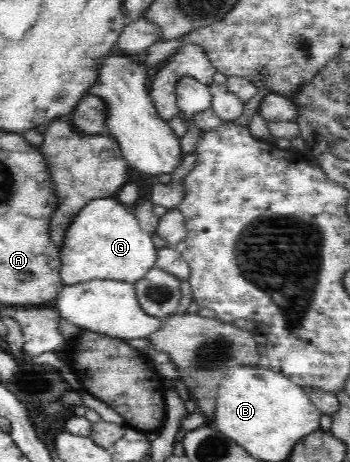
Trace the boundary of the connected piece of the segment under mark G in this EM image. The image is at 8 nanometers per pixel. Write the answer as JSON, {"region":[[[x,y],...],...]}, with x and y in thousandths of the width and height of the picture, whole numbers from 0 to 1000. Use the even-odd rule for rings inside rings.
{"region":[[[323,424],[266,431],[226,457],[186,500],[183,535],[171,541],[171,602],[186,619],[263,604],[386,613],[449,563],[451,537],[434,511],[394,483],[380,448],[349,442]]]}

